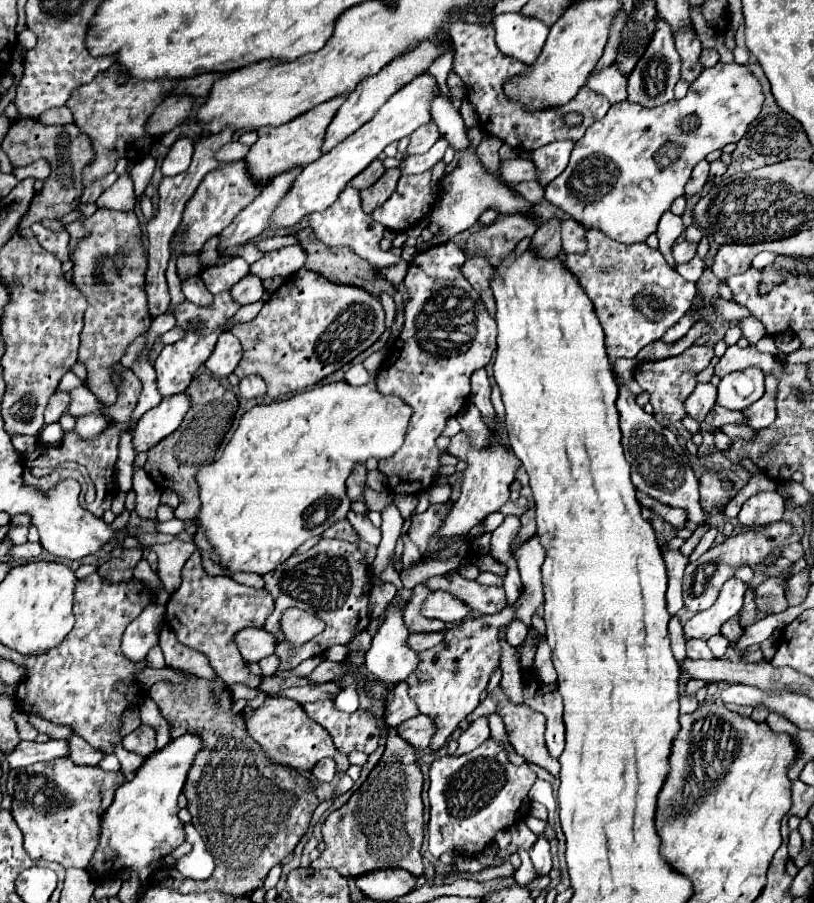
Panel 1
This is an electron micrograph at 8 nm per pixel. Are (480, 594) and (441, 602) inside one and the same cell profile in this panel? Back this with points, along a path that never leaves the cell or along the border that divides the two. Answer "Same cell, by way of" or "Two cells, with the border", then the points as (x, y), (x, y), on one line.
Two cells, with the border (432, 591), (445, 590), (446, 592), (453, 593), (454, 596), (457, 596), (459, 597), (459, 599), (462, 599), (472, 610)

